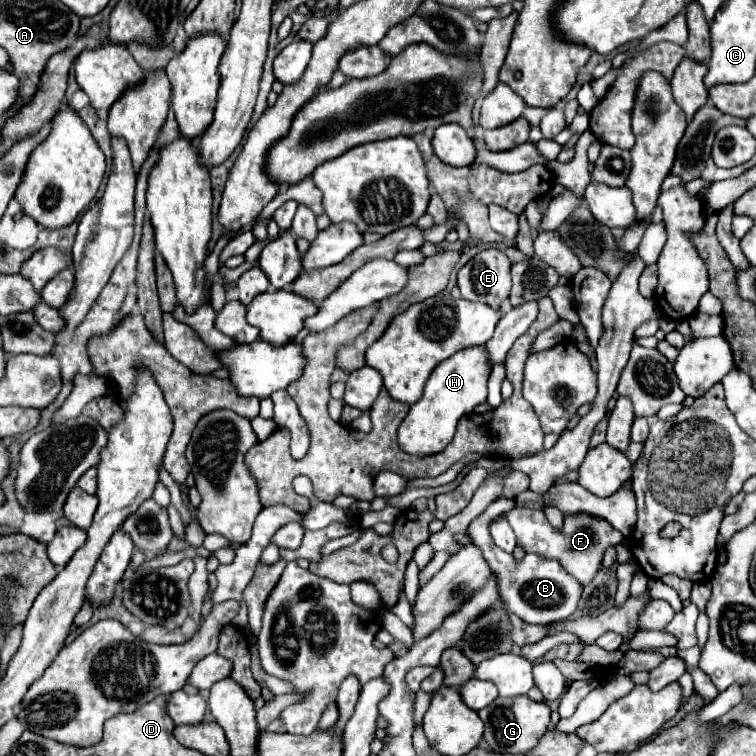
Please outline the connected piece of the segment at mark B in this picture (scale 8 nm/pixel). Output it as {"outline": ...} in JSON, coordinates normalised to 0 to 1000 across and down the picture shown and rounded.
{"outline":[[[659,659],[635,680],[635,685],[627,685],[619,696],[619,704],[622,704],[627,720],[635,709],[635,725],[638,725],[651,757],[656,757],[661,794],[669,799],[669,804],[677,812],[683,812],[688,820],[693,820],[698,825],[730,825],[735,820],[749,820],[762,807],[765,791],[770,786],[770,775],[762,767],[757,767],[757,762],[751,762],[746,757],[746,751],[741,751],[741,746],[735,746],[735,741],[722,741],[709,733],[696,733],[690,741],[683,741],[680,733],[661,728],[651,717],[646,696],[653,688],[653,683],[664,680],[675,669],[677,669],[675,659],[664,659],[664,661]]]}

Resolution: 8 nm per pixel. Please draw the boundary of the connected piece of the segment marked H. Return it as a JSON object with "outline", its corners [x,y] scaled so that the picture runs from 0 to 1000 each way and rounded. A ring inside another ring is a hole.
{"outline":[[[643,458],[630,460],[614,460],[595,471],[593,476],[582,479],[574,492],[566,500],[566,508],[561,513],[561,524],[542,537],[540,550],[532,556],[526,569],[526,585],[529,593],[550,601],[577,601],[590,593],[590,587],[601,579],[603,561],[614,548],[622,548],[627,537],[638,534],[643,529],[643,508],[648,497],[648,471]]]}

